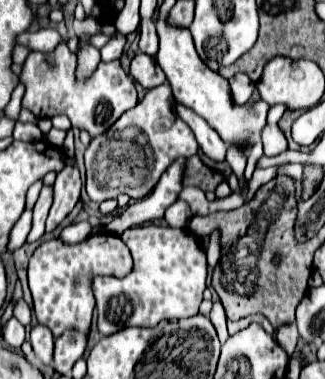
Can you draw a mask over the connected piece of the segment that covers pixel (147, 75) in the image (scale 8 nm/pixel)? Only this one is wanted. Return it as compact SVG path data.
M137 54L131 60L131 76L147 90L155 88L167 80L161 66L157 66L155 58L147 56L147 54Z

